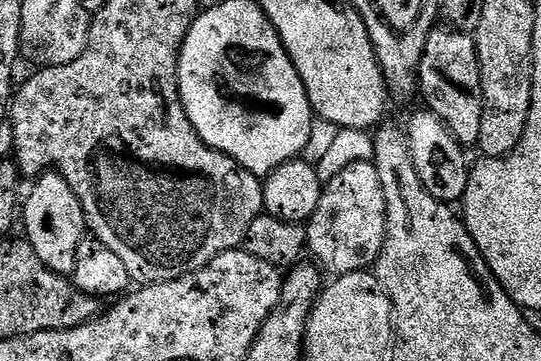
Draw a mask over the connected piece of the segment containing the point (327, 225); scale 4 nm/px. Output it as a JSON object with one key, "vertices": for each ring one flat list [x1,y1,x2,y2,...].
{"vertices":[[357,161,344,168,340,175,333,178,323,187,320,204,307,223,307,249,327,273,341,276,343,274,361,273,373,267,382,254,387,230,387,200,384,188,381,187,379,170,373,161]]}

